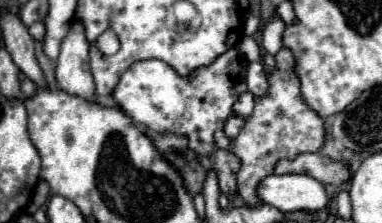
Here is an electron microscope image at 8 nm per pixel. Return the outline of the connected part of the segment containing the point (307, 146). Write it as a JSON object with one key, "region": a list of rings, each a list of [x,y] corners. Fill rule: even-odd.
{"region":[[[281,48],[275,56],[277,68],[269,74],[269,94],[267,98],[255,100],[253,114],[245,120],[243,130],[231,142],[231,150],[241,160],[241,170],[237,172],[237,192],[247,204],[259,204],[257,184],[273,174],[273,166],[281,158],[295,158],[303,152],[317,152],[323,144],[325,130],[323,120],[317,112],[313,112],[299,94],[299,80],[293,74],[293,54],[289,48]]]}

